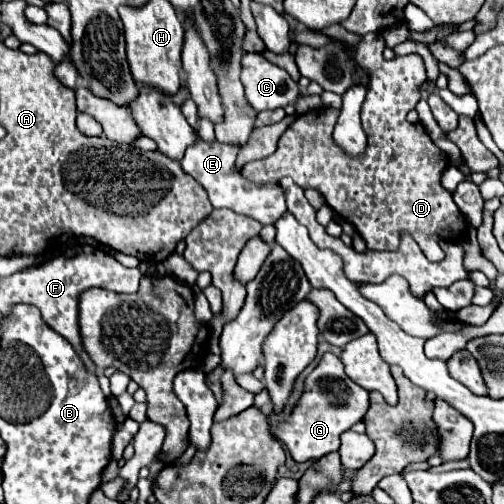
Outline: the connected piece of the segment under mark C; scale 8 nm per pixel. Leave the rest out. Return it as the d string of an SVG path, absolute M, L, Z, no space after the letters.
M244 53L242 57L242 83L246 101L256 111L278 109L294 103L300 95L298 85L278 65L270 63L258 53Z

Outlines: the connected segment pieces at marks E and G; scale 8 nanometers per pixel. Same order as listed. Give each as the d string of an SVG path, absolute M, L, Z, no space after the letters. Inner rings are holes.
M198 139L198 143L194 143L194 147L190 147L190 151L186 151L186 155L182 157L182 171L186 171L190 177L194 177L206 191L210 197L210 203L216 209L232 209L234 213L240 215L248 215L256 221L260 221L262 225L270 225L274 223L278 217L282 217L282 213L286 213L286 197L284 191L280 187L280 183L250 183L250 179L242 177L240 169L236 169L236 155L238 155L236 145L226 145L226 143L218 143L218 141L202 141Z
M324 353L316 369L306 377L304 393L294 405L290 417L286 421L278 421L278 425L272 425L272 421L268 421L268 425L270 433L274 433L274 439L286 445L290 457L296 463L304 463L304 461L316 461L326 453L338 451L340 435L348 431L354 423L362 421L366 411L368 411L368 391L346 377L344 365L336 355ZM352 403L356 405L356 411L348 411Z

